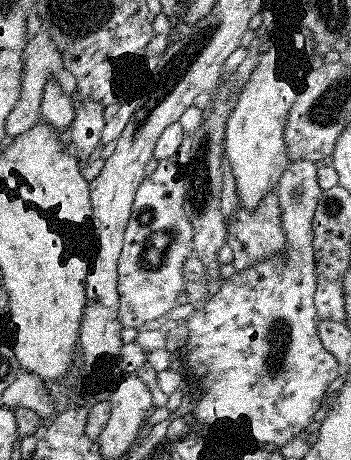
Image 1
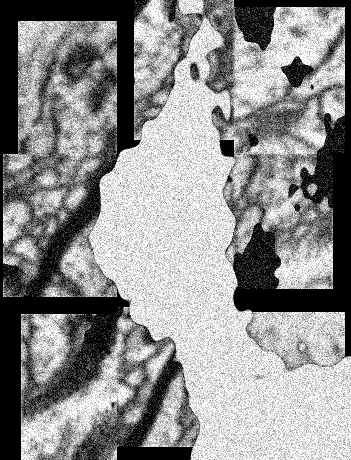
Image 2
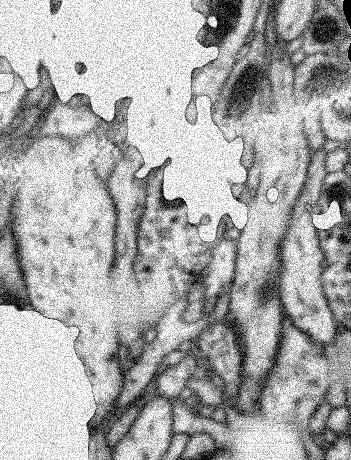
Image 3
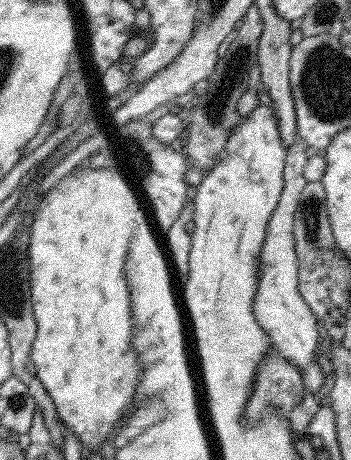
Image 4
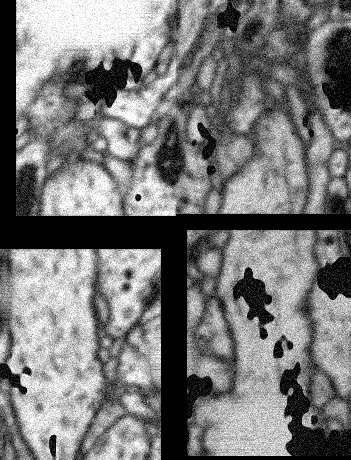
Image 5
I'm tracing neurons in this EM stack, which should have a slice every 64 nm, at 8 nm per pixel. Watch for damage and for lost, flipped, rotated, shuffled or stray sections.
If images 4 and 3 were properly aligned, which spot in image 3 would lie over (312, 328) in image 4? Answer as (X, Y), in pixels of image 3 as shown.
(332, 322)

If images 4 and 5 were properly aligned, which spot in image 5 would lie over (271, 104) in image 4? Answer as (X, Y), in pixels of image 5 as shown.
(288, 90)

